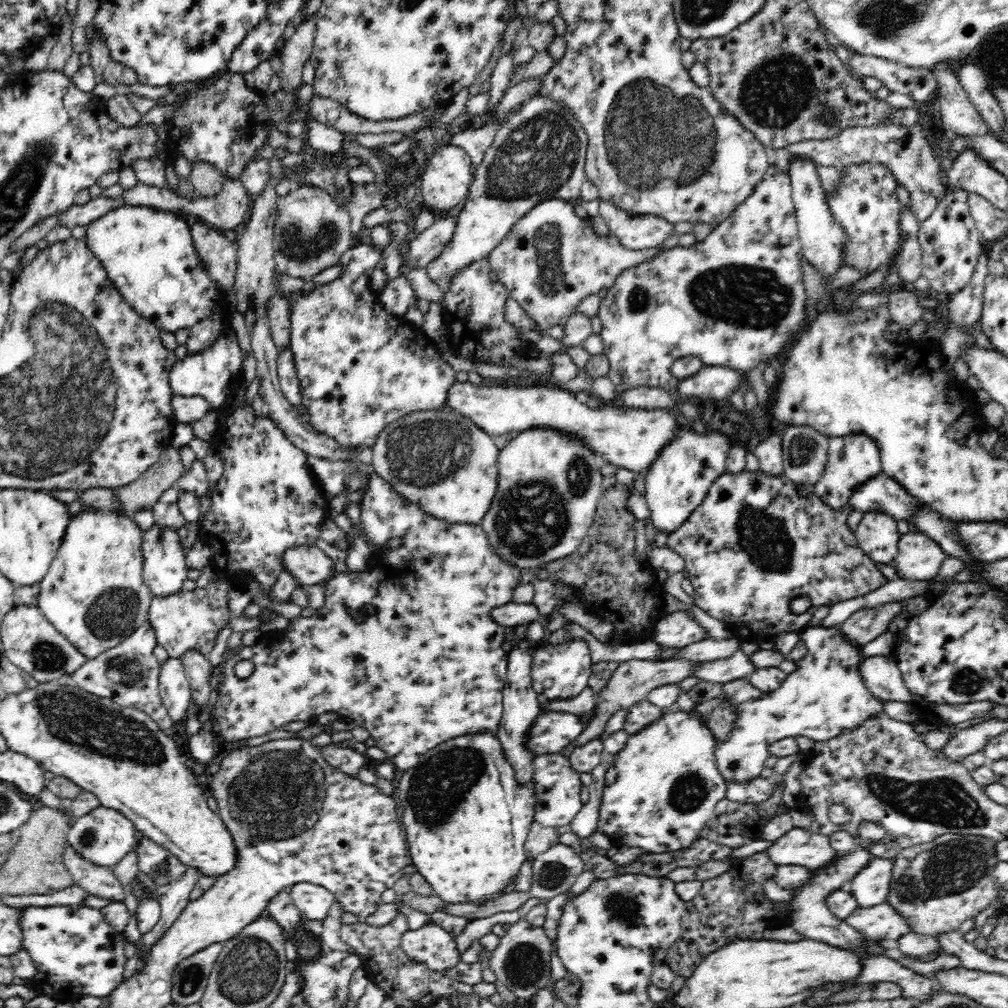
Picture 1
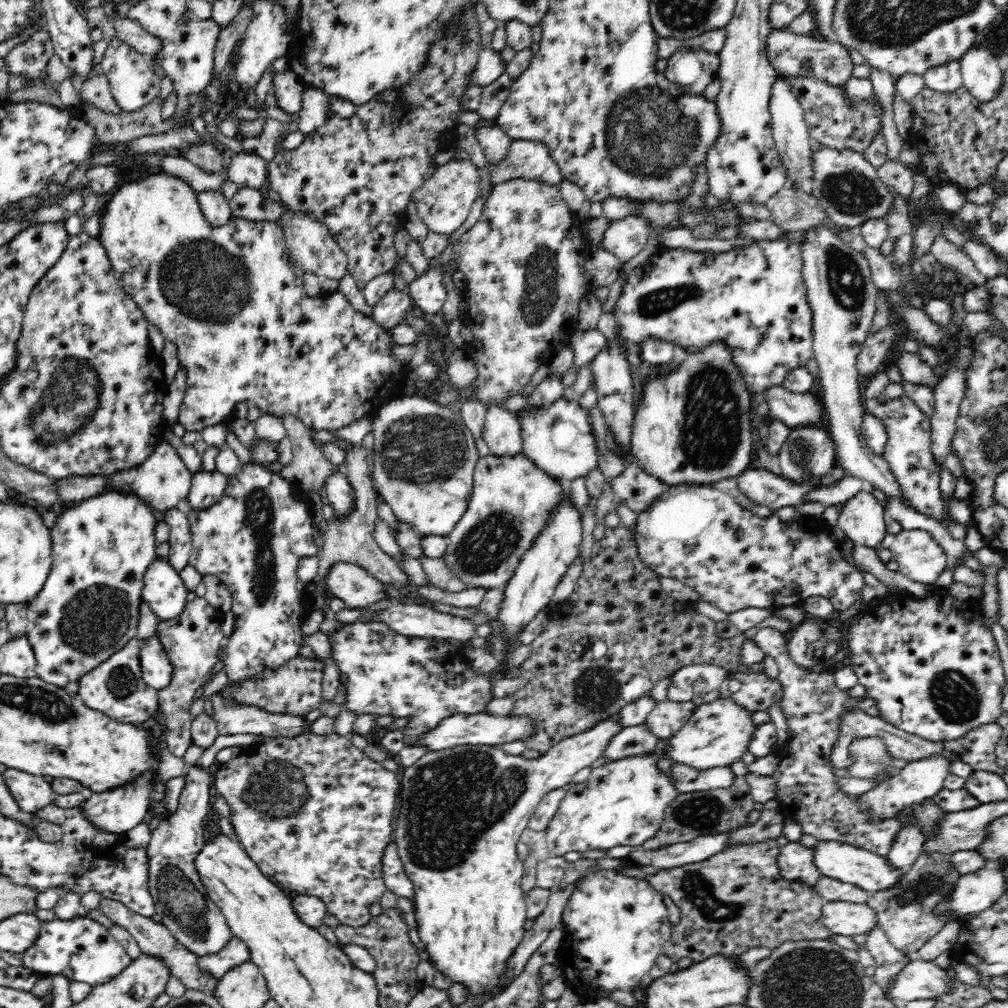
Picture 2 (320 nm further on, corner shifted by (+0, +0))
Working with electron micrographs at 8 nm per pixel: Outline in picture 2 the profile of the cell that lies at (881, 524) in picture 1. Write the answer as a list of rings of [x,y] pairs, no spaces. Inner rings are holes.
[[[869,489],[858,492],[838,508],[837,526],[854,545],[874,548],[887,535],[884,507]]]

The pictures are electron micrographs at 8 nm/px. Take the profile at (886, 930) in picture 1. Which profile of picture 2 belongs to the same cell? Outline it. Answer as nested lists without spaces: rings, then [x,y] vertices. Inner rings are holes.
[[[826,901],[820,909],[822,917],[819,922],[834,934],[844,936],[866,934],[878,924],[876,912],[867,903]]]

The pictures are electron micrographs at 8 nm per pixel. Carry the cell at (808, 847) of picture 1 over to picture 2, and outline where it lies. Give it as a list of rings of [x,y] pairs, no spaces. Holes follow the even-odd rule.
[[[819,842],[814,852],[814,863],[824,876],[842,882],[856,885],[872,894],[896,886],[905,870],[894,868],[888,863],[888,858],[875,854],[873,851],[863,850],[856,846],[849,846],[842,842]]]

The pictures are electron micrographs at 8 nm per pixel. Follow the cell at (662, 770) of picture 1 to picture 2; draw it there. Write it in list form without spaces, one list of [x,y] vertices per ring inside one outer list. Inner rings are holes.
[[[654,753],[608,761],[600,767],[593,768],[588,779],[582,784],[572,783],[565,788],[566,795],[561,799],[558,811],[549,821],[545,831],[547,847],[546,850],[542,850],[541,855],[562,858],[570,852],[591,854],[607,852],[616,846],[639,846],[646,843],[662,826],[669,802],[679,796],[668,775],[658,771],[656,761]]]

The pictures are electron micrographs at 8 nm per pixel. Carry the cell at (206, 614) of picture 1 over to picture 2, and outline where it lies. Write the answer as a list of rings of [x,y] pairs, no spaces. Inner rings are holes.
[[[196,597],[193,601],[186,603],[180,616],[158,623],[157,637],[171,660],[172,678],[170,678],[168,686],[157,690],[157,696],[167,722],[167,748],[176,758],[181,758],[190,744],[193,744],[190,704],[192,704],[194,694],[200,684],[210,674],[212,666],[220,659],[220,650],[225,644],[224,634],[220,629],[223,618],[224,614],[212,607],[204,597]]]

